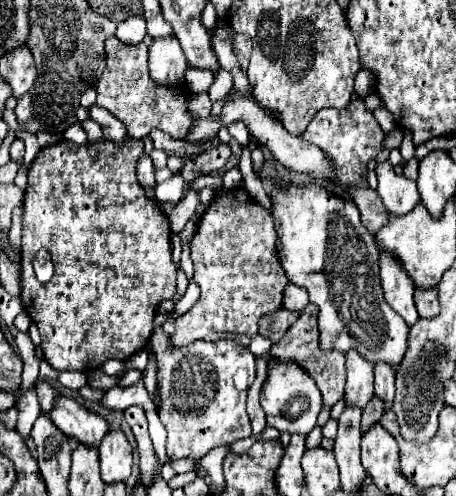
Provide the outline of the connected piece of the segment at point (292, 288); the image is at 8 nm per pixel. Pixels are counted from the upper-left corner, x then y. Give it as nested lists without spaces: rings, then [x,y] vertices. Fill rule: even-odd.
[[[288,284],[286,290],[284,290],[284,300],[282,300],[282,306],[284,308],[290,308],[290,310],[302,310],[306,308],[308,304],[308,292],[304,292],[304,288],[296,286],[296,284]]]

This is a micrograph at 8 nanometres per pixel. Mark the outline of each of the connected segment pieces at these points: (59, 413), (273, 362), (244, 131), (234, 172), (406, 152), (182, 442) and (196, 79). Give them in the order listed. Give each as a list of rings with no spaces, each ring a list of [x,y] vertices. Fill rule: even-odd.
[[[62,394],[56,396],[50,418],[64,434],[76,438],[86,446],[100,446],[100,440],[110,430],[108,422],[102,416],[86,410],[76,400]]]
[[[266,356],[268,362],[268,376],[260,390],[260,404],[266,412],[268,426],[278,428],[280,432],[286,430],[290,434],[308,434],[316,426],[318,412],[322,408],[322,396],[316,388],[316,382],[304,372],[304,368],[296,362],[284,362],[274,356]]]
[[[232,122],[230,126],[228,126],[228,132],[230,132],[230,136],[234,138],[234,140],[238,140],[242,146],[246,146],[248,142],[250,142],[250,134],[248,134],[248,128],[246,128],[246,124],[244,122]]]
[[[234,166],[230,170],[224,172],[224,188],[234,188],[242,182],[242,174],[240,174],[240,168]]]
[[[402,128],[402,134],[404,134],[404,140],[402,140],[402,146],[400,146],[400,154],[404,160],[410,160],[414,156],[414,142],[412,142],[412,130],[410,128]]]
[[[162,328],[152,332],[150,344],[158,360],[158,416],[168,430],[166,452],[170,460],[202,458],[216,446],[250,436],[246,394],[256,378],[256,356],[248,348],[234,340],[196,340],[184,348],[174,348]]]
[[[188,64],[188,70],[186,70],[186,84],[192,92],[200,94],[200,92],[208,92],[210,84],[214,82],[214,76],[208,68],[194,68],[192,64]]]

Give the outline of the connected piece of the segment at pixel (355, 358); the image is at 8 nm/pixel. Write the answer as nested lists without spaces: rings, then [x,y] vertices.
[[[350,348],[346,352],[346,370],[346,406],[356,404],[358,408],[364,408],[364,404],[374,396],[374,366]]]

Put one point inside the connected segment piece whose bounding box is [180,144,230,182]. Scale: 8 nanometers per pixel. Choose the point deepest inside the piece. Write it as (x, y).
(212, 162)

